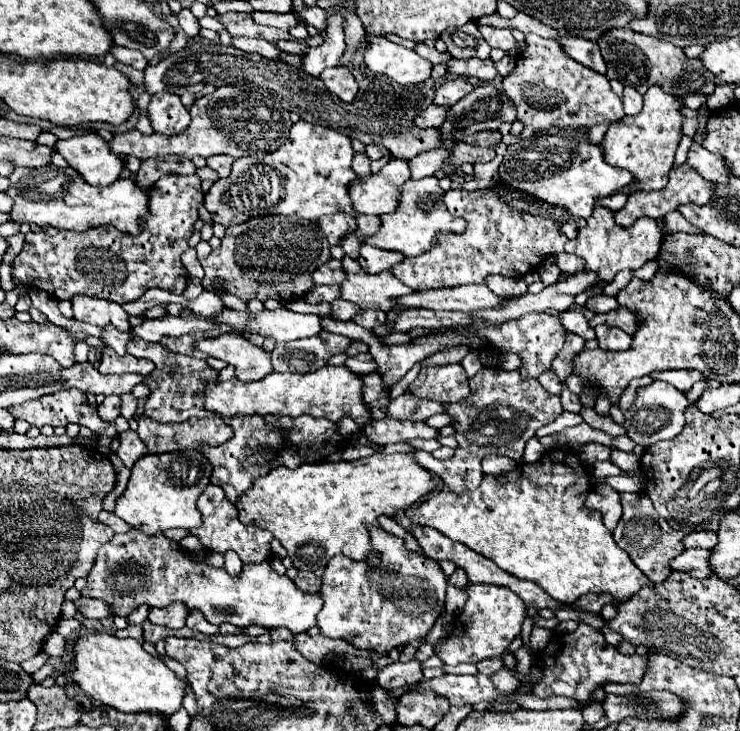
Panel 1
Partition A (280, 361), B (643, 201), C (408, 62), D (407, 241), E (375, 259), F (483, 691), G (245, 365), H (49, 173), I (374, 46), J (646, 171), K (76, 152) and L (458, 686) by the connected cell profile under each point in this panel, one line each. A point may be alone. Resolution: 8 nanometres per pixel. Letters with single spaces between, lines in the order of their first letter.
A
B
C I
D
E
F L
G
H
J
K

